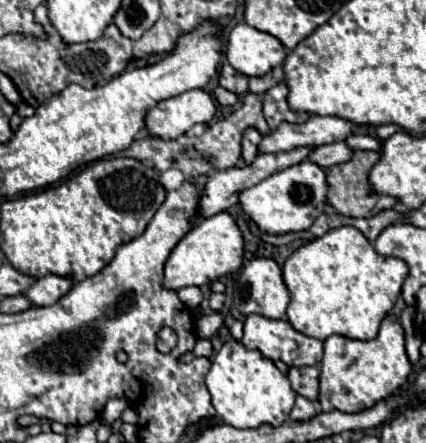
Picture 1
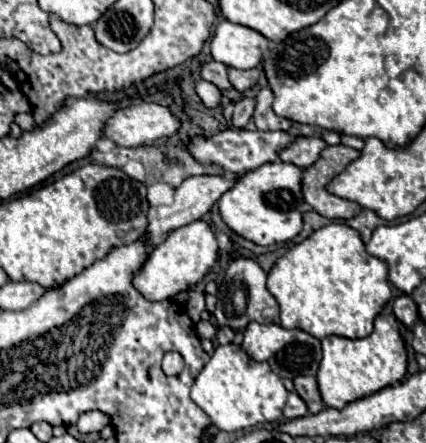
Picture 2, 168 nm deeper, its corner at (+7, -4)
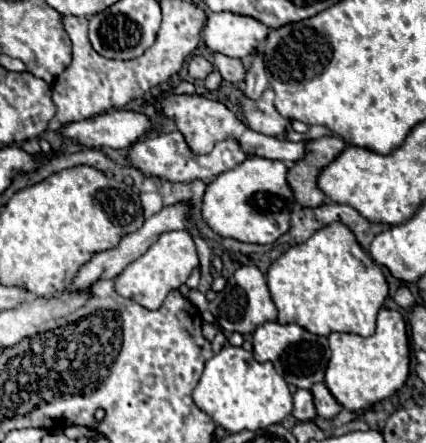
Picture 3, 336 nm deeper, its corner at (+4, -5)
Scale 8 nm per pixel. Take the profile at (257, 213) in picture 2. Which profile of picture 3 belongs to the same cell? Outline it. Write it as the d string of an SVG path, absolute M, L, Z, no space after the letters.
M247 157L239 167L225 171L207 183L201 203L201 219L221 237L259 245L273 243L289 231L291 207L295 203L285 177L285 163L265 157Z

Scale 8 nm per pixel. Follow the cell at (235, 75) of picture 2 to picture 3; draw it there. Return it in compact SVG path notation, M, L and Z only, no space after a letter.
M215 53L213 57L215 57L213 67L219 69L219 73L223 75L223 79L227 79L231 83L239 83L239 81L245 79L245 67L243 67L241 59L219 55L219 53Z

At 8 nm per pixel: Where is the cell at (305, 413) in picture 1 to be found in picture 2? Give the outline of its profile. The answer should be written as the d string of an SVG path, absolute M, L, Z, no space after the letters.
M292 392L290 398L288 398L288 402L286 402L286 406L284 406L284 416L288 420L292 420L292 418L302 418L306 414L308 414L308 408L306 408L304 400L296 392Z

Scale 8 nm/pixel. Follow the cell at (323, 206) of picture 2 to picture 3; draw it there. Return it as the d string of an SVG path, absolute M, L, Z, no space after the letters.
M325 135L305 143L307 155L289 167L287 183L301 207L317 207L323 203L323 193L317 187L317 175L345 149L345 141L341 137Z

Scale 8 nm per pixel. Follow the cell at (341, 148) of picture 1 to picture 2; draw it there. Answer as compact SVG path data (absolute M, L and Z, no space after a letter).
M300 136L290 148L280 152L280 158L282 158L282 162L290 162L300 168L308 168L320 158L324 146L328 146L328 144L322 138Z

